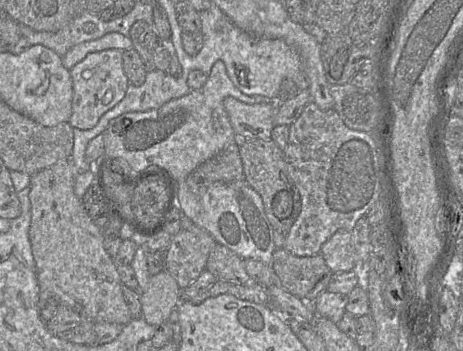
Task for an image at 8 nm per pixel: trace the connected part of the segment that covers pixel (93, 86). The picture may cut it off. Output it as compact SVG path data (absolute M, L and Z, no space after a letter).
M107 49L89 53L69 71L73 83L72 114L69 124L81 130L93 128L108 110L125 96L129 80L123 70L123 50Z

